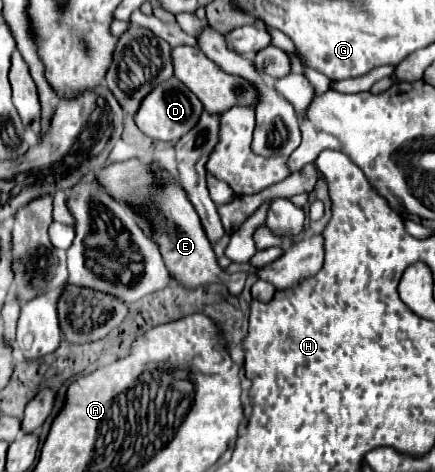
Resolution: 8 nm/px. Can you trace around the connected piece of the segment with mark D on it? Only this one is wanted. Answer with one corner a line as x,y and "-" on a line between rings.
172,76
164,84
156,86
148,94
148,98
144,98
134,120
146,136
154,140
162,140
162,142
178,142
184,134
188,134
188,130
196,126
202,112
204,112
204,106
200,104
200,100
178,78

